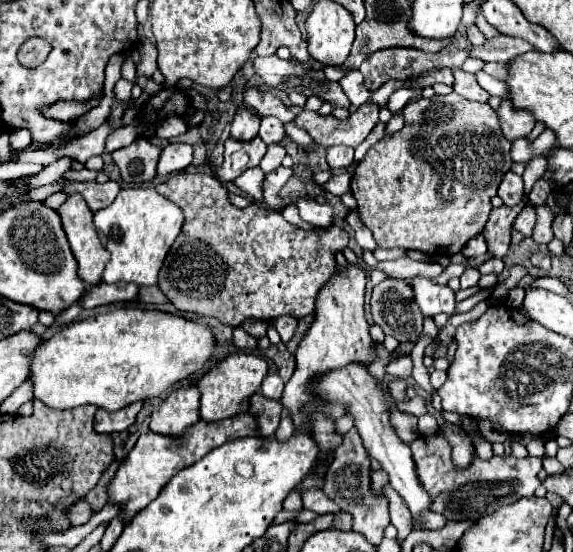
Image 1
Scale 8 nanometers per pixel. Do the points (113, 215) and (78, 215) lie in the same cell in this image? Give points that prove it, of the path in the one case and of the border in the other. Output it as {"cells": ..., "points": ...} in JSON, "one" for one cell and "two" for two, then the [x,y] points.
{"cells":"two","points":[[93,213],[93,223],[95,224],[98,238],[100,238],[104,248],[108,250],[111,256],[110,263],[106,266],[101,281]]}

